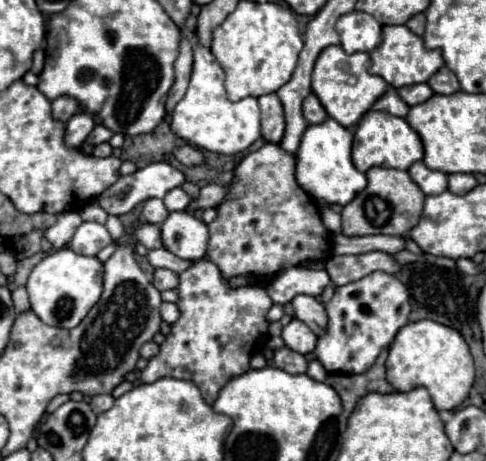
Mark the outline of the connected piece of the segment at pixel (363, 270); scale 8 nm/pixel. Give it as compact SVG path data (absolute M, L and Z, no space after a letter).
M366 252L356 256L332 256L326 262L326 270L336 286L344 286L348 282L360 280L376 270L396 274L404 268L392 254L386 252Z

